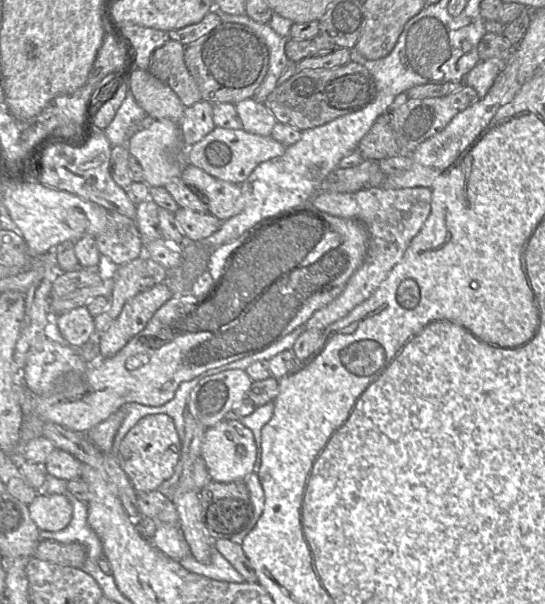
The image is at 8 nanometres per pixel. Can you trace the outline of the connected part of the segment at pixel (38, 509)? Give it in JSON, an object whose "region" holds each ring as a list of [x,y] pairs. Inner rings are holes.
{"region":[[[39,493],[28,505],[29,514],[40,530],[57,532],[68,526],[73,508],[60,494]]]}

